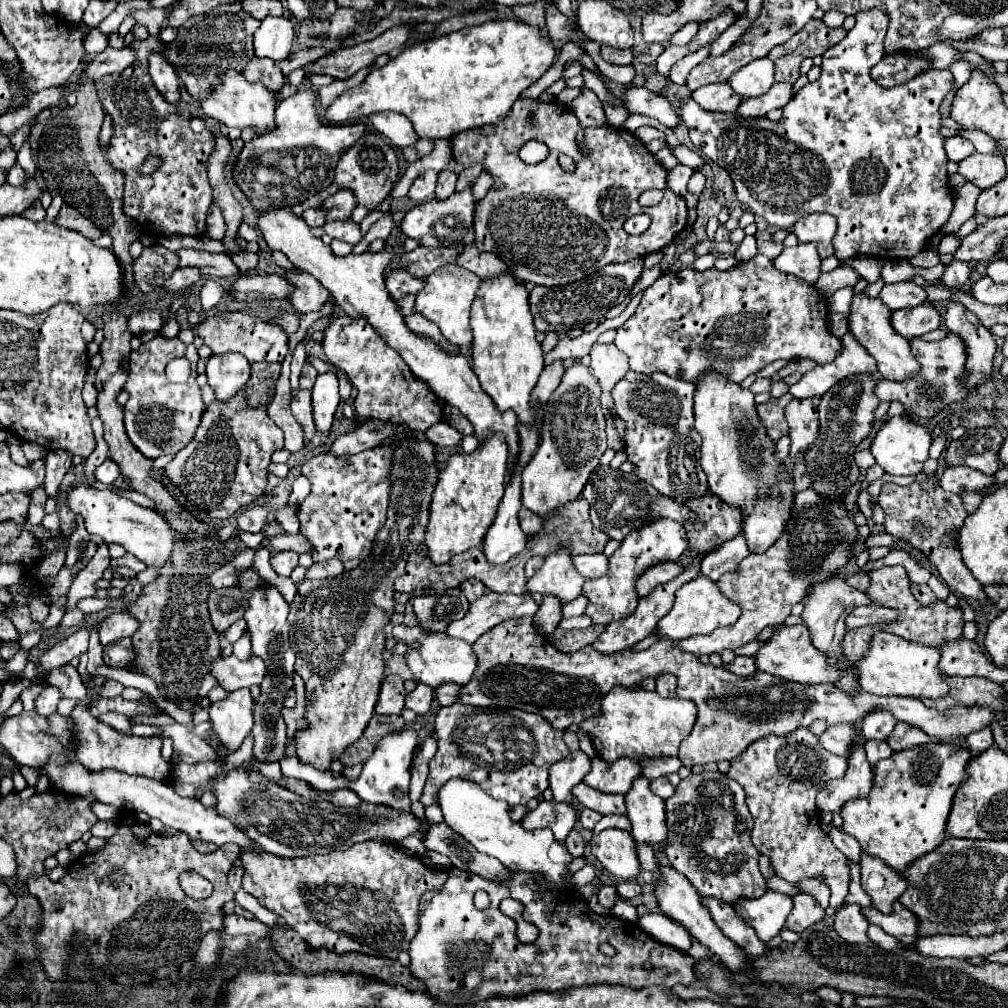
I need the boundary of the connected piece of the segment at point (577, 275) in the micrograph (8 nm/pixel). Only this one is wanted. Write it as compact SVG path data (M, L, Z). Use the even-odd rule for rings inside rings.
M526 97L514 103L514 113L502 119L498 127L460 131L450 139L452 157L456 163L464 167L470 167L472 161L482 163L482 167L492 175L494 181L486 197L478 201L474 207L474 245L480 251L496 253L514 277L530 285L556 287L576 279L584 279L586 275L592 275L608 263L624 263L634 257L656 253L664 249L668 243L672 243L674 237L686 229L688 209L684 197L676 195L670 189L664 189L664 167L656 161L656 157L650 151L646 151L644 143L634 133L616 127L588 127L584 129L586 153L582 153L576 145L578 129L578 119L568 109L568 105L558 105L552 101L538 103L538 99ZM530 139L538 139L548 145L550 155L546 161L538 165L526 165L518 157L520 147ZM560 153L570 155L578 163L574 173L566 173L560 167ZM650 189L662 189L664 197L656 207L642 207L638 203L638 197ZM638 213L648 213L652 217L652 225L642 235L628 235L622 229L622 225L628 217Z

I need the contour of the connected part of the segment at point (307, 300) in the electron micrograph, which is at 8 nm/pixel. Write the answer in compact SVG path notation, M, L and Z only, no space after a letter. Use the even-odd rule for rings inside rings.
M286 269L284 277L294 287L294 291L290 293L290 303L294 305L294 309L300 315L310 313L310 311L318 311L330 297L328 291L318 283L318 279L314 279L306 271Z

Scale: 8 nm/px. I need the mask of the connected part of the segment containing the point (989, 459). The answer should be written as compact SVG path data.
M980 427L966 433L962 439L952 441L944 453L948 465L966 463L986 475L994 475L1004 463L998 457L998 451L1004 443L1000 427Z

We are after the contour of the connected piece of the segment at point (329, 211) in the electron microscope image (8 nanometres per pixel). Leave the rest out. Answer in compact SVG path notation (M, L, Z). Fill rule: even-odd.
M340 189L328 199L324 199L318 207L326 211L326 221L346 221L356 209L356 197L348 189Z

